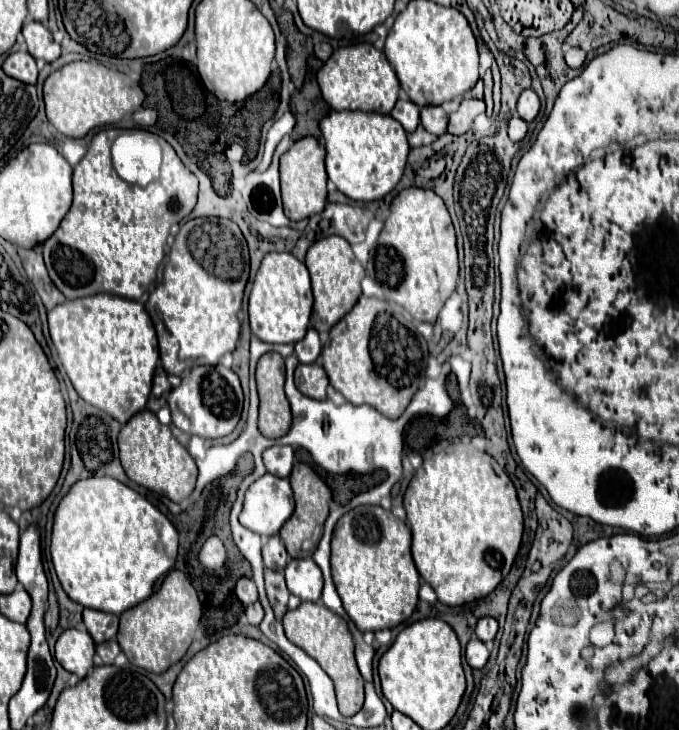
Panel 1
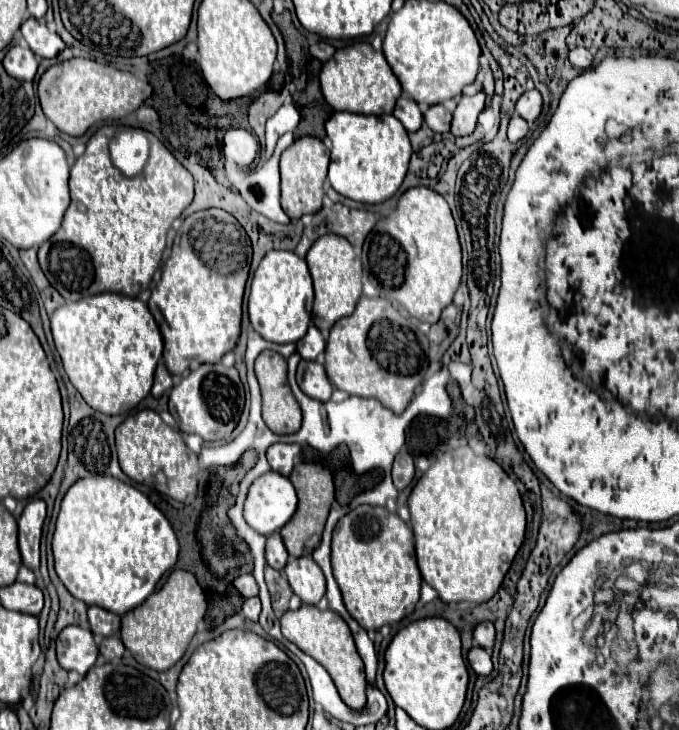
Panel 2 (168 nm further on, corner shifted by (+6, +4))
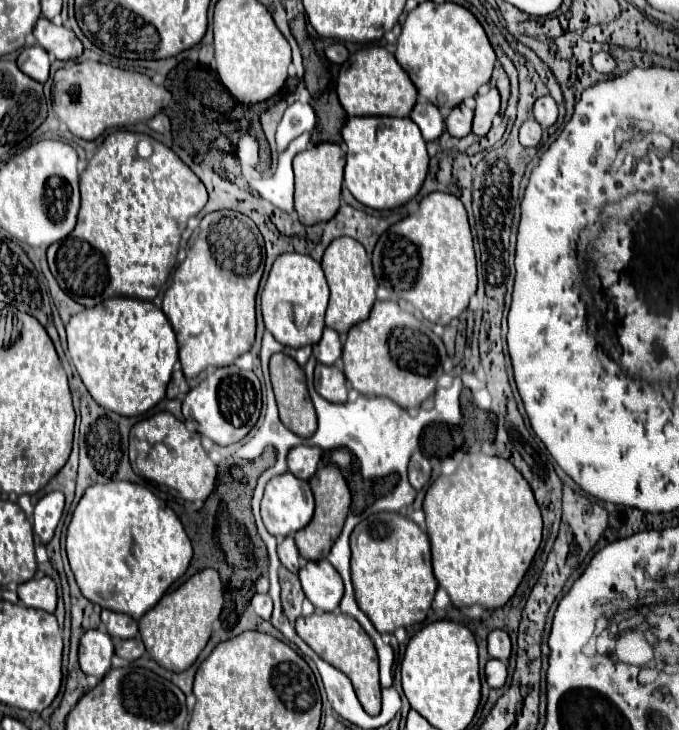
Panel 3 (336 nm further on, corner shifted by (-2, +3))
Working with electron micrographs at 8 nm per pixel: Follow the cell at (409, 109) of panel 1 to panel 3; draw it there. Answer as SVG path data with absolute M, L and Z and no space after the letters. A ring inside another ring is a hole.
M418 97L418 103L414 107L414 111L410 113L410 119L420 127L422 137L426 141L436 141L442 133L444 133L444 117L438 111L436 105L432 105L430 101Z

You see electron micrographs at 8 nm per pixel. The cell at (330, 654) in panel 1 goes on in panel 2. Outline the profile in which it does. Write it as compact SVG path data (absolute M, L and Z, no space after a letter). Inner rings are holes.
M302 604L298 610L288 610L280 618L280 622L282 634L326 668L326 672L330 674L330 678L338 688L342 702L354 710L360 710L366 704L366 678L364 678L364 664L356 654L356 646L348 624L334 610L330 608L320 610L310 604Z

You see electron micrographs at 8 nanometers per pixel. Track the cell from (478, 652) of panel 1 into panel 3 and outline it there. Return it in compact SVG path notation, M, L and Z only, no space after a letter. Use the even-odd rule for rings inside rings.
M490 659L490 661L486 663L484 673L486 673L486 681L488 681L488 685L490 685L492 689L500 689L500 687L504 687L506 677L508 677L508 671L506 671L506 665L504 665L502 661L498 661L498 659L496 659L496 661Z

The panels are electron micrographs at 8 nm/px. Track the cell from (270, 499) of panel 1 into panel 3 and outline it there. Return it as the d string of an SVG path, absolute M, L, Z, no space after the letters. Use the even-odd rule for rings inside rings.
M284 473L284 475L274 477L266 485L266 491L262 497L262 519L264 519L266 529L274 537L282 539L282 537L294 535L296 531L304 529L310 523L312 515L314 515L314 497L312 497L312 489L310 489L308 481L302 481L302 479L294 477L292 473Z

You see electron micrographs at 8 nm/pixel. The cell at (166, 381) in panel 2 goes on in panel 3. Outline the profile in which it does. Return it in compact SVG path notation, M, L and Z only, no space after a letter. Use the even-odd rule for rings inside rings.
M176 369L172 373L172 379L170 379L170 385L168 385L168 397L180 397L180 395L186 395L190 391L188 383L186 383L186 377L180 369Z

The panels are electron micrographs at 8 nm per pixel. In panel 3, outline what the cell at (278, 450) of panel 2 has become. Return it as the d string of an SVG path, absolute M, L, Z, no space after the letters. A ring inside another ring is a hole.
M308 445L294 447L288 453L288 471L294 473L298 479L310 479L318 469L320 457L322 457L320 447L308 447Z

